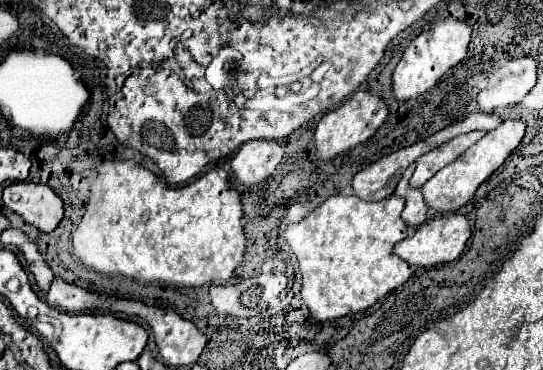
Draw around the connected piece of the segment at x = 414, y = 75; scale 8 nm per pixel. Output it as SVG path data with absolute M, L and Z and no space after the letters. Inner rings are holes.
M447 18L437 24L433 24L429 30L423 30L419 36L411 40L411 44L403 50L403 56L393 72L393 96L399 100L417 98L419 94L427 92L437 84L437 80L455 64L459 64L465 54L471 40L471 26L463 20Z

